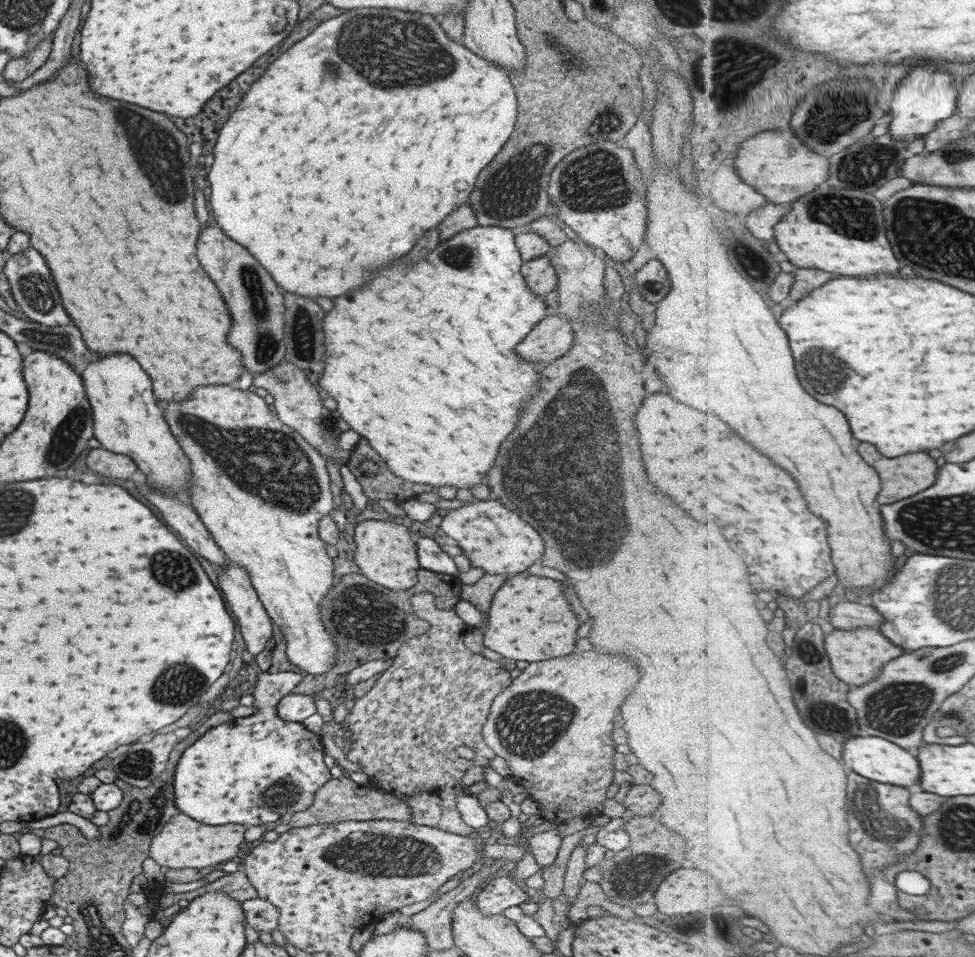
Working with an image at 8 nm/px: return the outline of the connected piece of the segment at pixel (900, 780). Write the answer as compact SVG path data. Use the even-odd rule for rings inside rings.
M867 736L867 738L851 738L845 744L845 766L853 768L853 772L857 775L867 776L869 780L875 782L895 784L895 786L907 786L911 790L911 786L915 786L921 778L921 766L917 762L917 758L907 752L905 748L897 746L894 741L883 740L879 736Z

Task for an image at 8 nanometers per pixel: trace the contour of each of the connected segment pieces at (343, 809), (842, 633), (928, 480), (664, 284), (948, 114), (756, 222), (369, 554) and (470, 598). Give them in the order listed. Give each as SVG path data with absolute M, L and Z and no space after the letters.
M341 777L337 779L331 778L315 791L311 805L309 805L305 811L293 814L293 816L289 818L288 825L289 828L301 828L349 820L409 821L409 816L409 807L396 796L385 793L383 790L368 790L364 786L358 786L349 778Z
M861 627L850 631L835 628L826 636L826 651L832 662L834 673L845 683L853 686L869 684L877 679L881 666L905 654L903 648L891 644L885 633L875 627Z
M861 442L859 452L863 452L863 458L883 476L883 492L878 496L881 504L893 504L897 500L915 496L937 482L939 466L923 452L911 454L913 458L903 458L901 464L899 458L883 458L883 454L867 442Z
M655 259L645 262L639 270L632 273L632 278L637 292L647 303L656 304L669 292L667 271Z
M927 64L927 66L917 66L913 72L899 84L899 92L893 92L892 103L889 114L892 115L889 132L895 140L909 142L914 138L926 138L926 135L933 132L937 125L951 118L958 112L957 91L953 90L953 76Z
M773 201L743 216L745 226L757 237L771 242L776 240L775 225L790 211L789 203L779 204Z
M365 519L354 526L353 540L356 546L353 560L365 578L393 591L407 591L415 586L415 572L419 568L415 538L404 525Z
M483 573L476 582L462 587L460 600L473 605L478 611L483 611L486 614L491 596L508 577L508 575Z

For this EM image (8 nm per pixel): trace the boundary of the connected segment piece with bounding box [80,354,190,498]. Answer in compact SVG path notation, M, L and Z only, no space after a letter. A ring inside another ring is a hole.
M113 354L99 358L95 362L87 365L80 374L84 393L92 412L92 436L99 442L101 448L124 454L133 460L136 468L145 474L145 482L152 489L163 488L167 493L173 493L178 498L185 498L185 490L188 490L189 462L179 450L175 438L169 434L169 428L161 416L161 410L155 404L153 392L151 392L151 382L147 374L139 368L139 364L127 356L127 354Z

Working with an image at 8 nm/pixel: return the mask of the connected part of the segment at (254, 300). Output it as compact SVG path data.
M211 224L205 227L205 232L197 240L197 260L225 300L231 314L227 344L239 352L243 367L252 374L273 368L284 358L286 351L283 342L283 298L275 282L251 258L251 254L245 252L243 246L223 236L223 232Z

